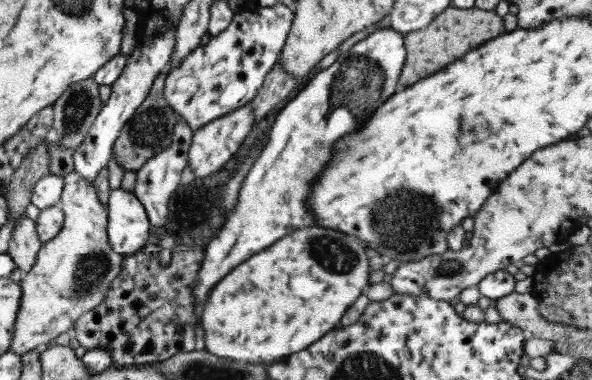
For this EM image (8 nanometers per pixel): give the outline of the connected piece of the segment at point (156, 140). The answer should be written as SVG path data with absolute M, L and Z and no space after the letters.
M166 69L162 70L154 78L148 95L142 103L134 110L134 113L122 126L118 137L114 140L112 153L117 164L124 170L135 172L144 165L147 159L164 151L171 142L174 124L177 122L177 113L172 111L163 96L164 80L167 76Z

